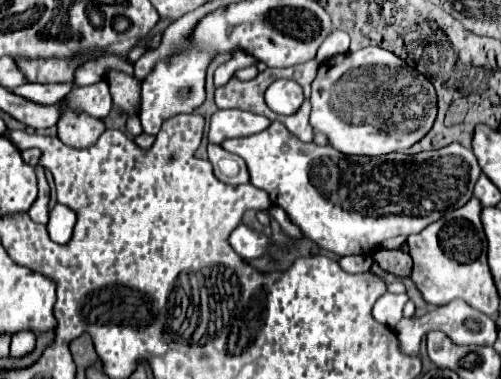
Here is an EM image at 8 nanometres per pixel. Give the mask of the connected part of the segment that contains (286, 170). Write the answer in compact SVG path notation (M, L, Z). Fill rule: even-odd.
M271 122L267 130L245 136L229 138L221 144L227 152L241 156L247 162L251 184L269 194L273 206L281 206L289 220L301 228L303 236L319 244L319 248L329 250L337 256L349 254L369 254L381 246L383 240L393 236L409 236L421 232L425 226L437 222L447 212L465 206L471 196L475 182L481 174L473 150L461 144L449 144L441 150L429 150L415 156L393 152L387 156L345 156L333 146L305 144L295 138L285 124Z

